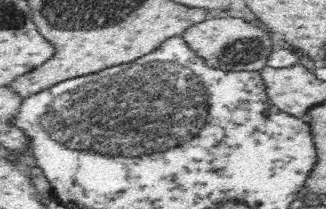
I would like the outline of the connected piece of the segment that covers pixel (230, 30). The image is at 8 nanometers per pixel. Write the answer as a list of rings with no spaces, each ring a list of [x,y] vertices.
[[[230,16],[212,18],[192,25],[180,35],[180,38],[199,60],[203,60],[205,66],[224,72],[258,71],[265,67],[271,49],[277,47],[272,44],[274,37],[271,34],[241,18]]]

